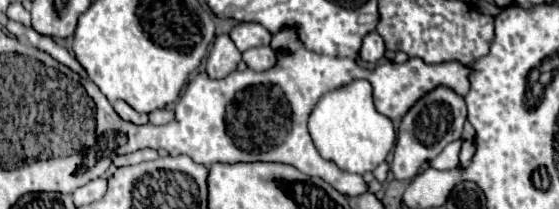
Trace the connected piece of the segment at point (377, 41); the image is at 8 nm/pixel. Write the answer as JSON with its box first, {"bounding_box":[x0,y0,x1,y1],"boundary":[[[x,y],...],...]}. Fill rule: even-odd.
{"bounding_box":[359,31,385,63],"boundary":[[[371,31],[365,39],[363,39],[363,45],[359,49],[359,57],[363,61],[369,61],[369,63],[375,63],[383,57],[385,53],[385,43],[381,39],[381,35],[377,31]]]}

